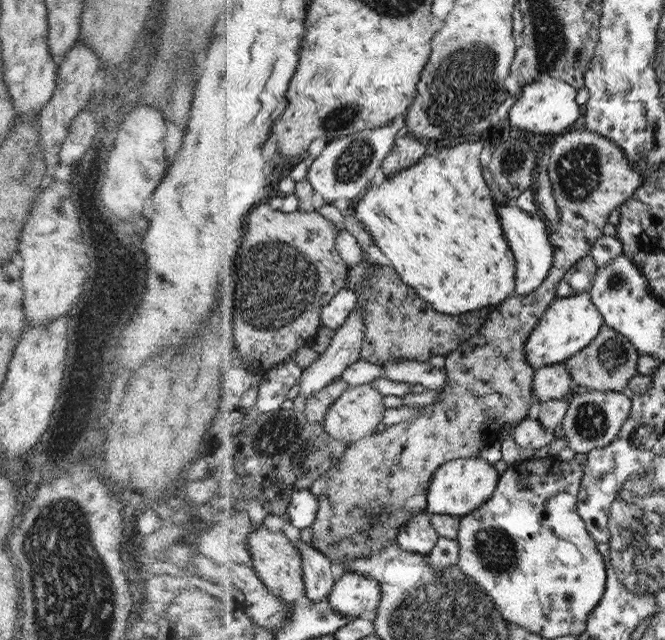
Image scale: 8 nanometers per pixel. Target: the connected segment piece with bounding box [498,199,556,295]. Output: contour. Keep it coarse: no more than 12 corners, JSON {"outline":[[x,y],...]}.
{"outline":[[498,204],[513,256],[518,295],[552,270],[552,246],[538,214]]}

